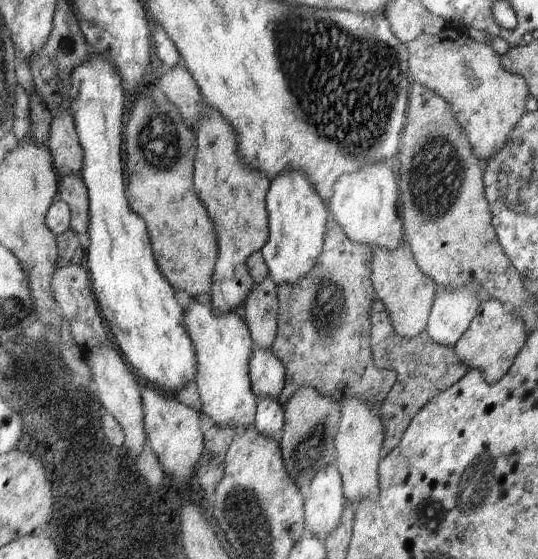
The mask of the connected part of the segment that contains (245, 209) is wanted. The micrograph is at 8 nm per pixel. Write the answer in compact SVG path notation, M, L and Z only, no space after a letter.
M204 106L204 109L194 131L197 157L193 183L201 197L199 201L209 212L215 226L217 261L212 275L210 301L215 317L223 317L233 311L240 312L254 286L247 271L247 259L260 251L269 239L266 197L270 179L241 161L237 155L238 137L235 137L231 123L215 107Z

